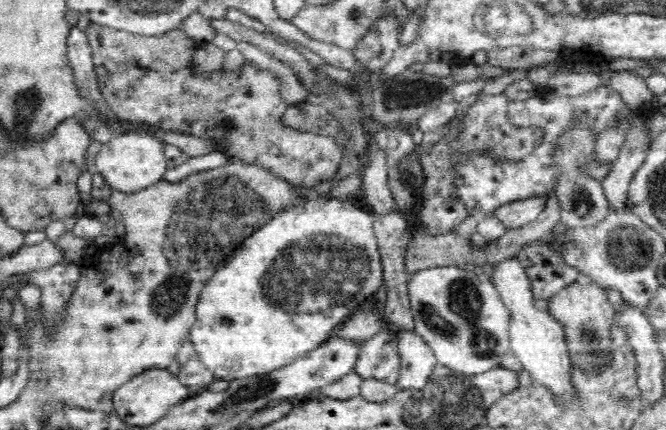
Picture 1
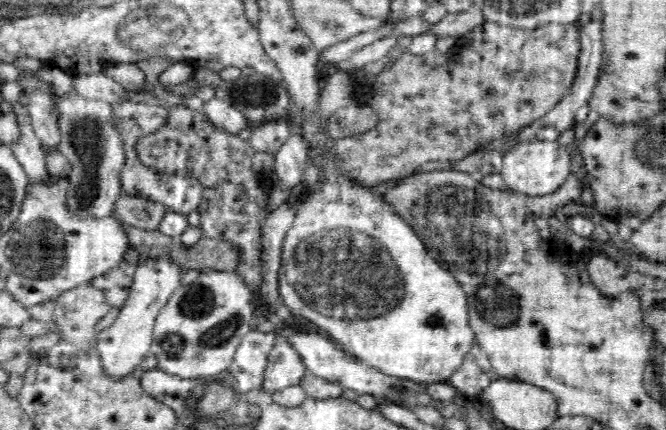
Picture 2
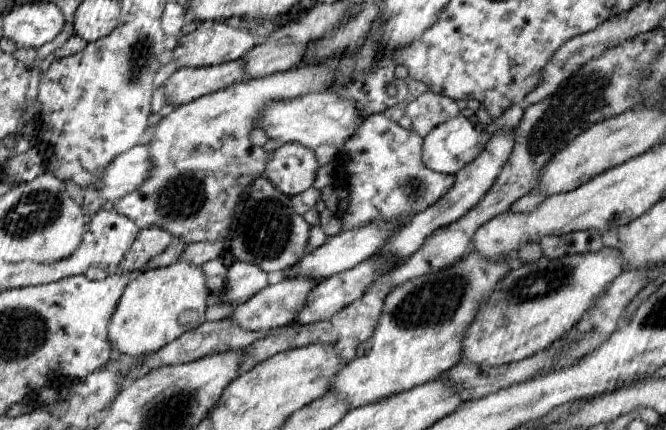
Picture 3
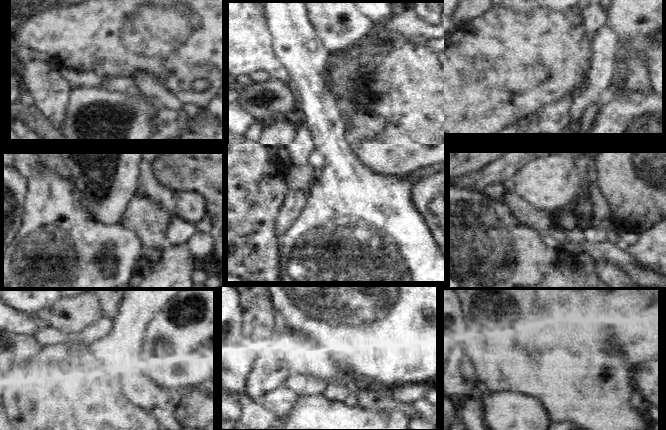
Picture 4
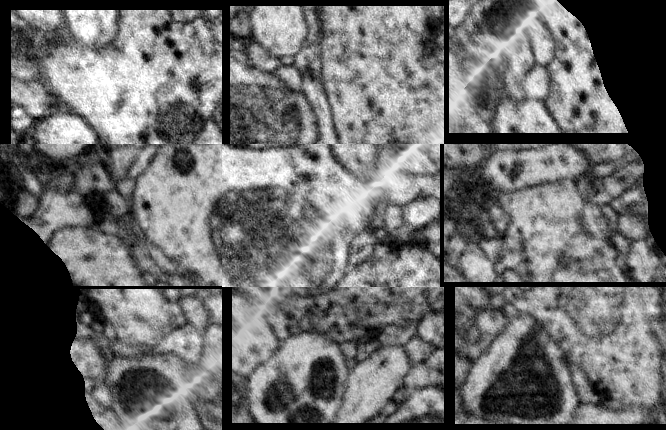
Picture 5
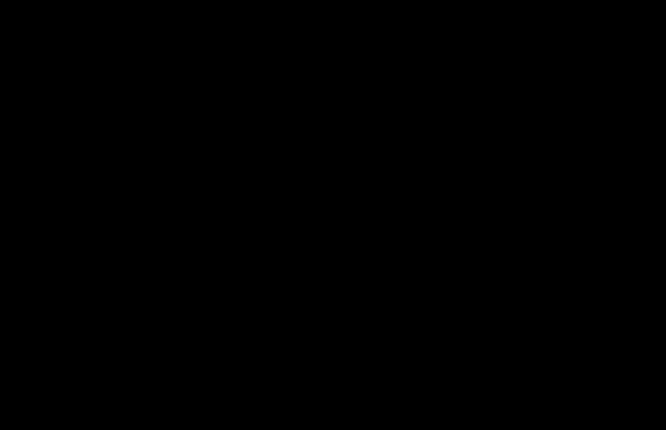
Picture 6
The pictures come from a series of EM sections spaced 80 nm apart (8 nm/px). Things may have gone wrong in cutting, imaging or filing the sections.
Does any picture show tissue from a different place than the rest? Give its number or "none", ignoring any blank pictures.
3

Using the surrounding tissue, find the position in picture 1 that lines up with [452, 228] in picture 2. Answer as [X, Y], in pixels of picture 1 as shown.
[213, 228]

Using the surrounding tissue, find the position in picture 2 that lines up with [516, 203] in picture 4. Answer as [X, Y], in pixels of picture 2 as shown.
[506, 194]

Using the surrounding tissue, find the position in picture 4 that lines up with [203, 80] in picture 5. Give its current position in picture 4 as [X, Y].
[536, 279]

